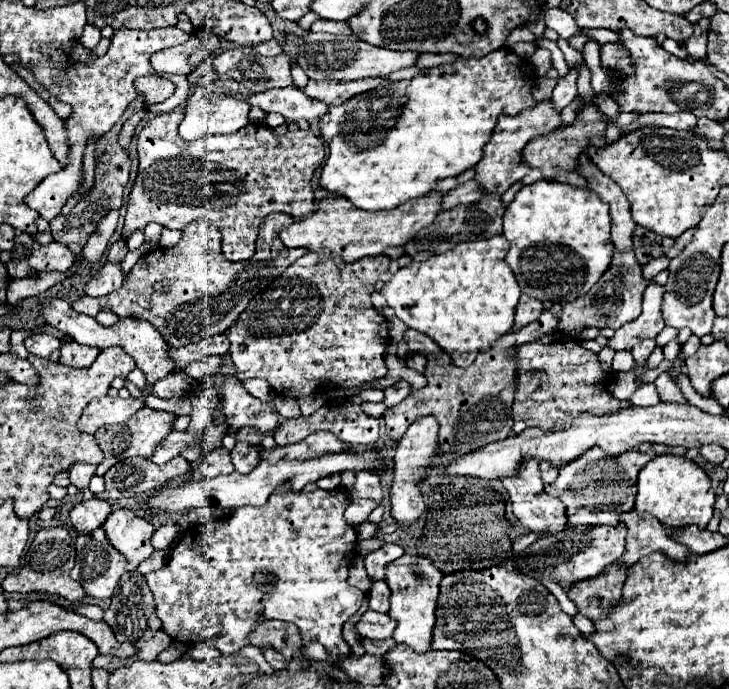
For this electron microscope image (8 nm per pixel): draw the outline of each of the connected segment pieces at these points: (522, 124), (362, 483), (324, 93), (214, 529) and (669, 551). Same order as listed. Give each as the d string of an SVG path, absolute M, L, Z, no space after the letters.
M542 100L534 108L528 108L516 116L500 116L498 124L492 132L490 142L484 146L484 156L476 164L476 180L486 192L504 194L516 180L524 178L532 168L520 160L520 152L524 150L524 144L528 144L532 138L548 134L556 130L562 124L562 116L558 110L554 110L552 100Z
M358 472L352 494L354 494L356 498L372 498L372 500L376 500L378 504L382 504L380 478L378 478L376 474L370 474L370 472Z
M364 78L364 80L308 80L308 84L302 88L306 96L316 98L328 106L340 106L346 100L354 98L356 94L368 92L368 90L376 90L378 86L392 86L394 82L388 78Z
M306 484L300 492L274 492L270 502L260 508L236 508L226 518L188 528L172 548L168 562L160 570L146 574L148 588L156 602L156 616L162 620L162 630L176 642L210 642L222 654L234 654L248 644L246 636L256 616L262 614L264 618L276 618L298 626L306 664L326 658L326 662L336 662L336 656L348 654L350 646L342 638L342 626L358 612L364 598L362 590L346 582L358 540L354 526L342 516L348 498L350 496L342 488L322 490L316 484Z
M628 510L620 514L620 522L628 526L626 536L626 552L620 558L622 564L632 566L642 556L652 554L656 550L664 552L672 560L684 562L690 554L690 550L678 542L674 542L670 536L666 536L664 526L654 516L640 516L636 510Z

